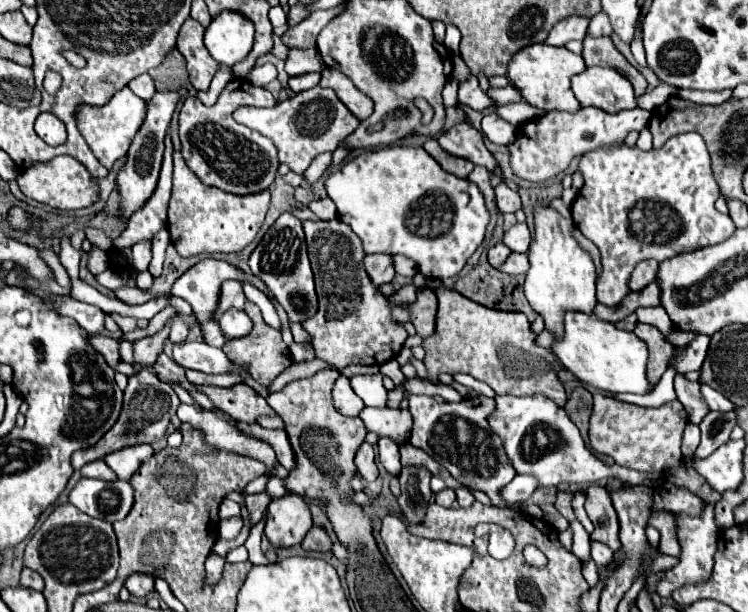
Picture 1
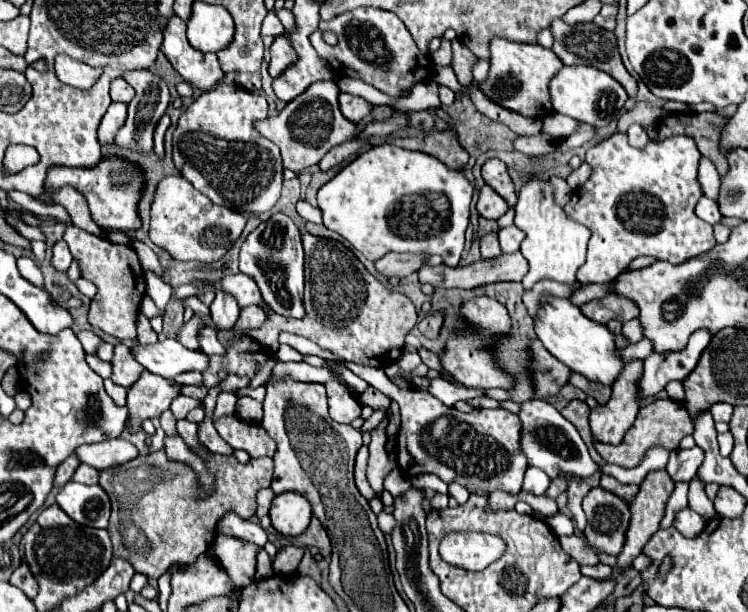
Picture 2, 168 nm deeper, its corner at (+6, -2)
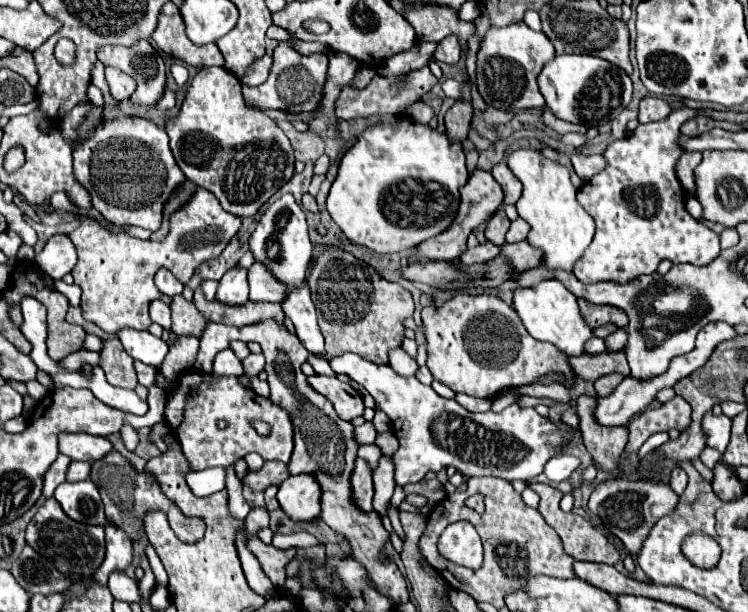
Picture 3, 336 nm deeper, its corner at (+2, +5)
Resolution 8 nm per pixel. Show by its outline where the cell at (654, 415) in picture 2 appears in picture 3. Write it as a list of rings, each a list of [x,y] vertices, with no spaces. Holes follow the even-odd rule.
[[[676,395],[674,399],[666,401],[664,405],[656,407],[656,409],[646,409],[644,413],[636,415],[628,423],[630,439],[626,443],[624,453],[626,455],[636,453],[642,447],[642,443],[658,431],[670,431],[670,429],[684,431],[684,429],[688,429],[690,413],[692,413],[692,409],[690,409],[688,401],[684,401],[680,395]]]

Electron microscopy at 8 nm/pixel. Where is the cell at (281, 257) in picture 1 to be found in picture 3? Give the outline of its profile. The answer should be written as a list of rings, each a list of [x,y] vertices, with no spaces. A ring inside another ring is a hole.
[[[282,195],[276,199],[260,217],[254,233],[250,235],[250,251],[258,263],[262,263],[278,283],[282,283],[288,289],[288,295],[282,301],[282,309],[286,317],[294,323],[296,335],[300,343],[310,353],[324,355],[324,337],[316,325],[316,309],[310,299],[310,289],[306,281],[306,271],[312,257],[312,243],[308,237],[308,225],[302,207],[296,203],[292,195]]]

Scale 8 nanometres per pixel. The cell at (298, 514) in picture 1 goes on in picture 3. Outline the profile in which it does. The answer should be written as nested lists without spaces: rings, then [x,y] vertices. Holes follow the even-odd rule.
[[[290,475],[278,489],[278,503],[292,521],[310,523],[320,515],[320,485],[312,475]]]

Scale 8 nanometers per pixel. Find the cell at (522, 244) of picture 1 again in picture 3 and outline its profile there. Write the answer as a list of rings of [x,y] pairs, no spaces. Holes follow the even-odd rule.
[[[518,217],[518,219],[512,221],[512,225],[510,225],[510,229],[508,229],[508,233],[506,233],[506,241],[508,241],[508,243],[524,241],[526,235],[528,235],[528,231],[530,231],[530,225],[528,225],[524,219]]]

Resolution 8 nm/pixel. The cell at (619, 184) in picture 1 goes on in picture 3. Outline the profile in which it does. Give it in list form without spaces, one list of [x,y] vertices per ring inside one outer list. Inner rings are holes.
[[[692,109],[672,111],[662,121],[638,125],[628,137],[616,139],[604,149],[602,157],[606,159],[606,167],[578,189],[578,203],[596,221],[596,235],[572,271],[582,283],[624,283],[642,273],[654,273],[662,259],[670,259],[672,263],[706,265],[716,257],[716,253],[720,253],[718,233],[688,213],[684,189],[676,177],[676,161],[680,159],[680,155],[676,155],[676,135],[680,135],[680,125],[692,115]]]

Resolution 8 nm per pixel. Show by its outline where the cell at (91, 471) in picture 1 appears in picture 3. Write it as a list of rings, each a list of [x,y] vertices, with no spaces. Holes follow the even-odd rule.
[[[72,461],[70,469],[66,473],[66,481],[84,481],[88,479],[92,463],[90,461]]]

